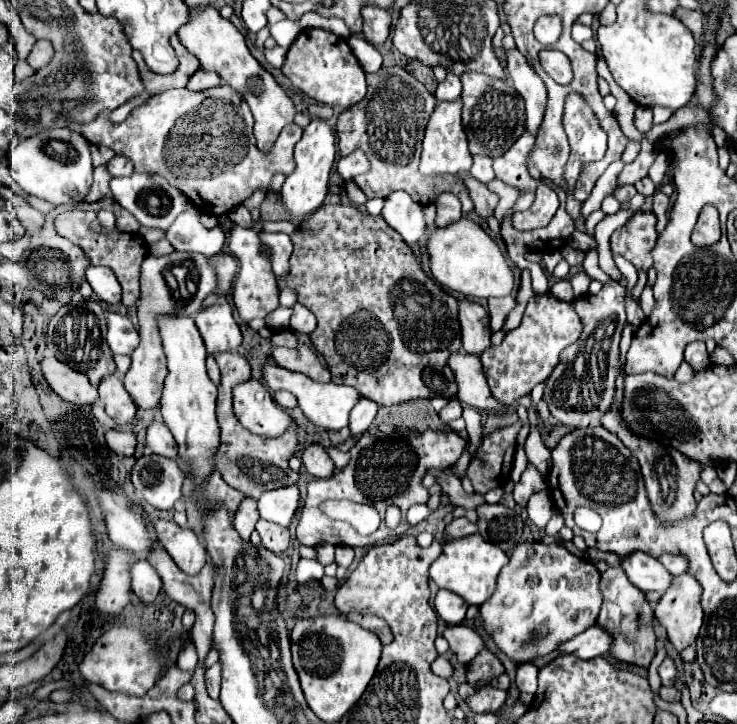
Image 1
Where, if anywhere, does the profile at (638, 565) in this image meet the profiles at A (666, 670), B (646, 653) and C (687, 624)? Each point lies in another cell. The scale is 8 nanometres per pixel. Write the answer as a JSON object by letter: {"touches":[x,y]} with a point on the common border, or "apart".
{"A":"apart","B":{"touches":[630,580]},"C":{"touches":[667,586]}}

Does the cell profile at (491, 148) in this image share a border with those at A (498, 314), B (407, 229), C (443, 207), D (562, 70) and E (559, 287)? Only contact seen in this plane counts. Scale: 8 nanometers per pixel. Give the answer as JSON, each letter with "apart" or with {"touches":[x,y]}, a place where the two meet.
{"A":"apart","B":"apart","C":"apart","D":"apart","E":"apart"}

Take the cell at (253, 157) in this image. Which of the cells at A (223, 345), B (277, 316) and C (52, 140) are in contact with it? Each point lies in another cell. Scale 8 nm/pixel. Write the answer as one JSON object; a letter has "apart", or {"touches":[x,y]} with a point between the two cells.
{"A":"apart","B":"apart","C":{"touches":[79,134]}}

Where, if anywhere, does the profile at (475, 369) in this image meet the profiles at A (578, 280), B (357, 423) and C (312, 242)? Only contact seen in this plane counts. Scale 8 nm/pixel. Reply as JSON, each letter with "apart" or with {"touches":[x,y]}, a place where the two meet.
{"A":"apart","B":"apart","C":{"touches":[452,371]}}

